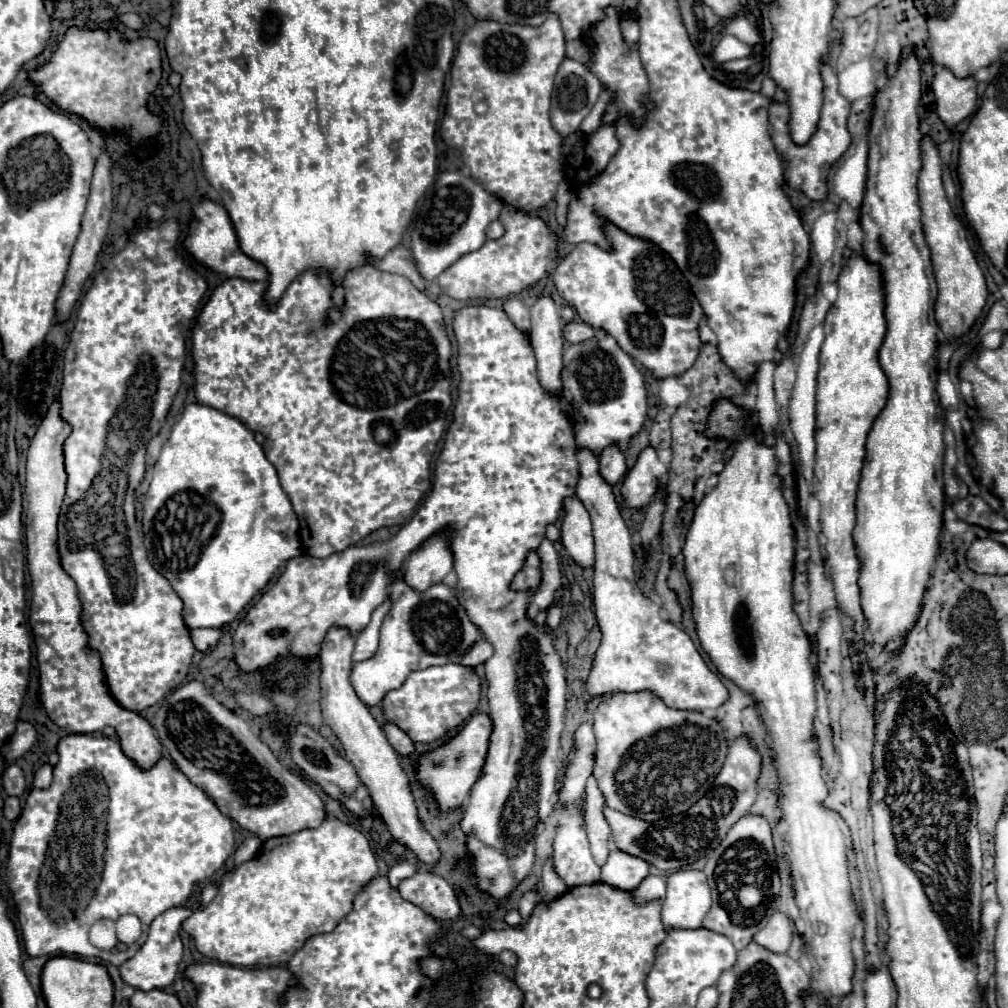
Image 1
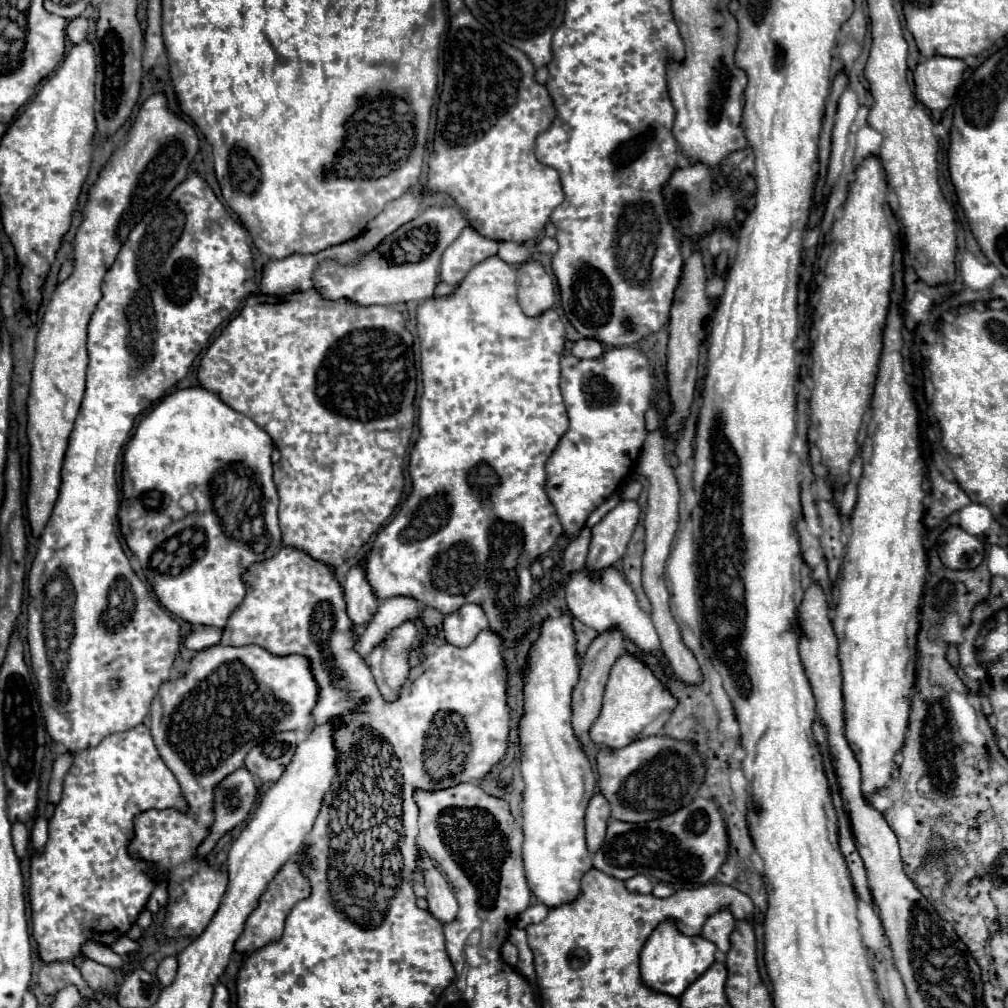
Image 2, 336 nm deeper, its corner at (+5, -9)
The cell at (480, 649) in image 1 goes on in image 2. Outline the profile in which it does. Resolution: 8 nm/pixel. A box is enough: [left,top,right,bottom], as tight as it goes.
[443,605,487,647]

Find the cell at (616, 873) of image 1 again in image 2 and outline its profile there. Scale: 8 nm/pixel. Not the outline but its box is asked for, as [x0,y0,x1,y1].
[625,875,653,893]

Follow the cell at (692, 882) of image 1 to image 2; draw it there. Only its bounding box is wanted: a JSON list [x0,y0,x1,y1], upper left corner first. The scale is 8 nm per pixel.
[641,919,715,997]

